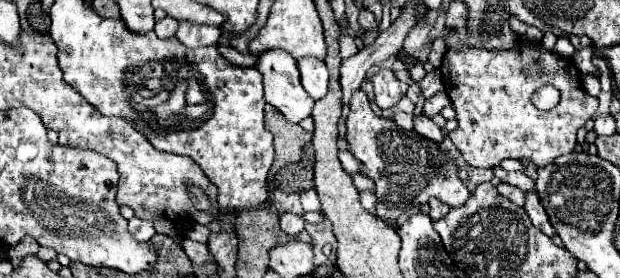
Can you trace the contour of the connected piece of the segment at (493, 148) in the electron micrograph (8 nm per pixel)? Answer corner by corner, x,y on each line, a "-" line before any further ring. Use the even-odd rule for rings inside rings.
524,43
516,45
516,49
510,49
508,53
488,53
486,49
472,49
468,45
462,45
462,51
448,51
444,55
444,63
440,67
444,89
456,109
456,121
458,127
448,133
452,143
460,149
462,157
472,167
494,167
504,159
530,159
538,167
546,167
556,157
572,153
576,147
576,133
578,129
596,115
598,99
590,97
582,91
580,85
580,73
574,67
570,59
562,59
538,43
-
542,85
554,85
560,91
560,103
552,111
538,111
530,95
542,87

